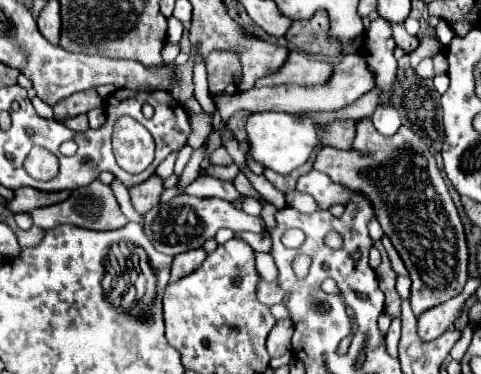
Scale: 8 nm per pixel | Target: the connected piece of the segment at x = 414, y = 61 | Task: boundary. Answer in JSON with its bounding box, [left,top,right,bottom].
[409,33,441,70]

